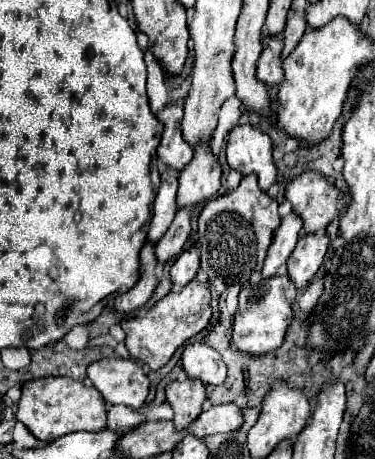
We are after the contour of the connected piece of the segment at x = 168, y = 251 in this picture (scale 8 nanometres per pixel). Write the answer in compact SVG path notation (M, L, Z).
M181 207L169 225L167 233L157 241L155 253L161 263L169 261L171 257L177 257L183 251L183 245L191 233L191 211L187 207Z

